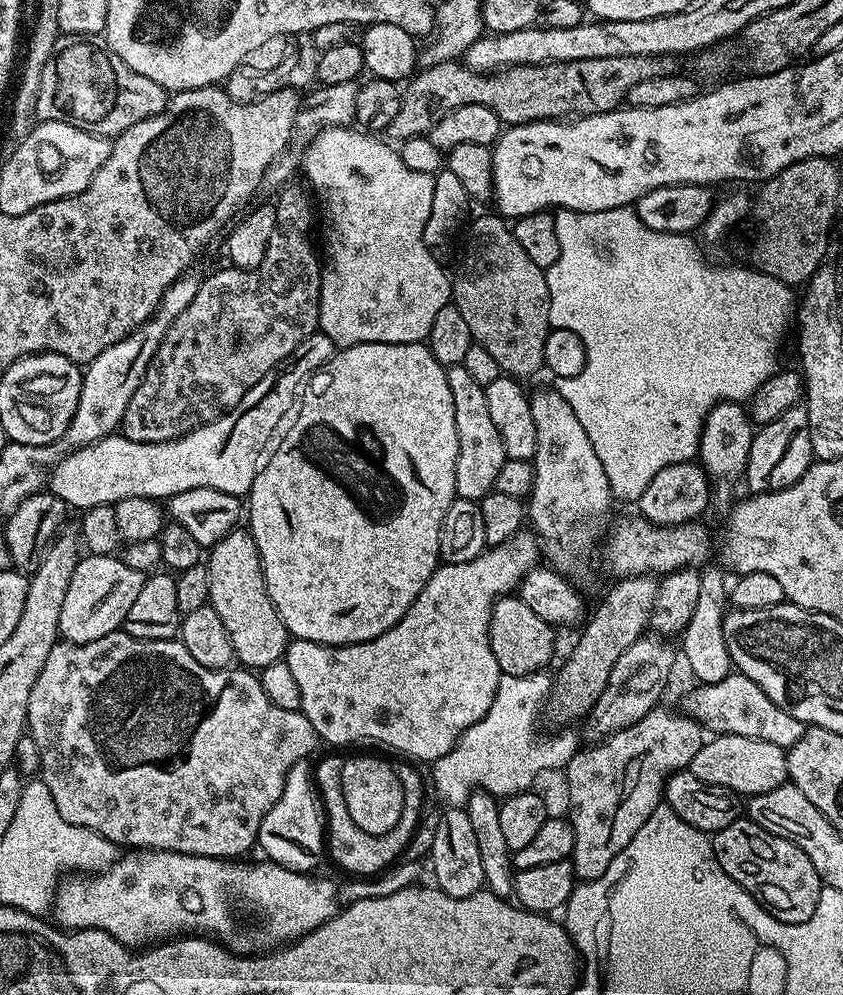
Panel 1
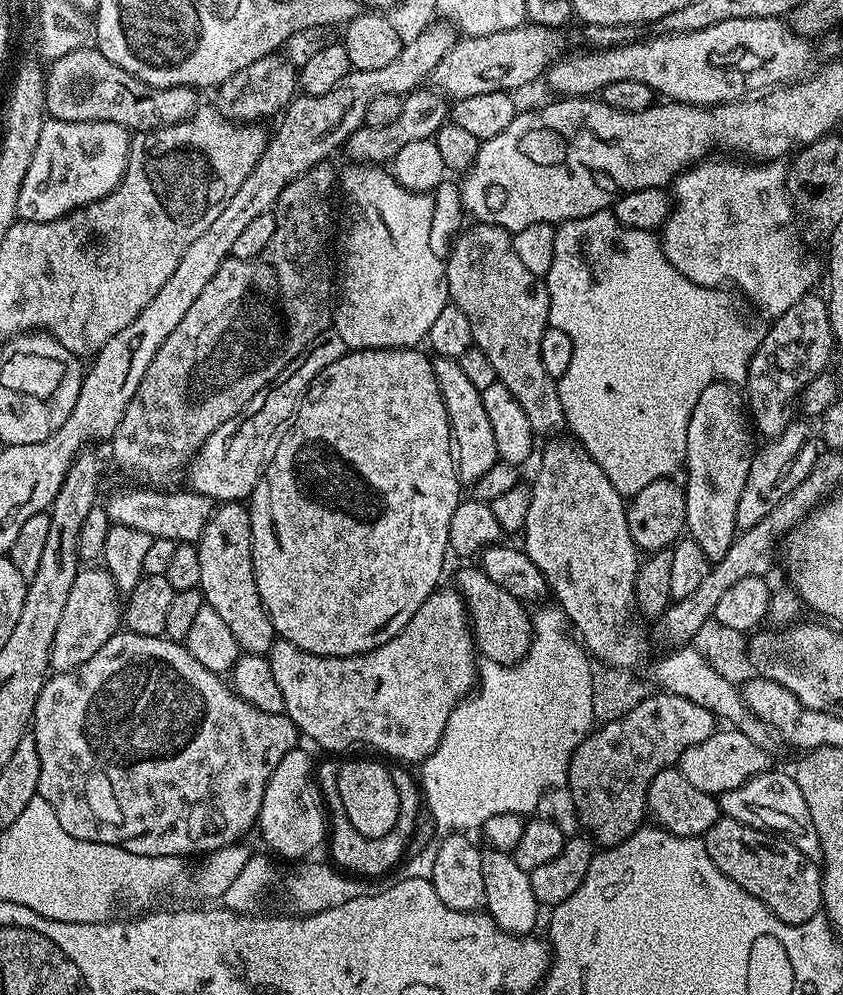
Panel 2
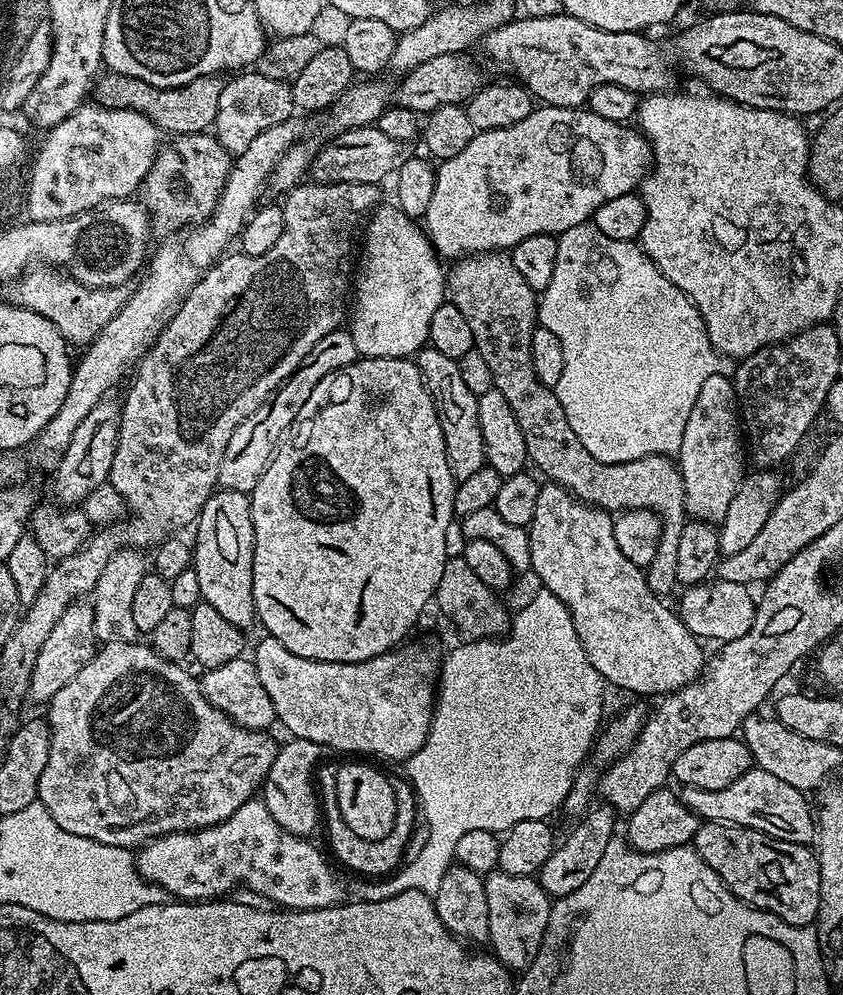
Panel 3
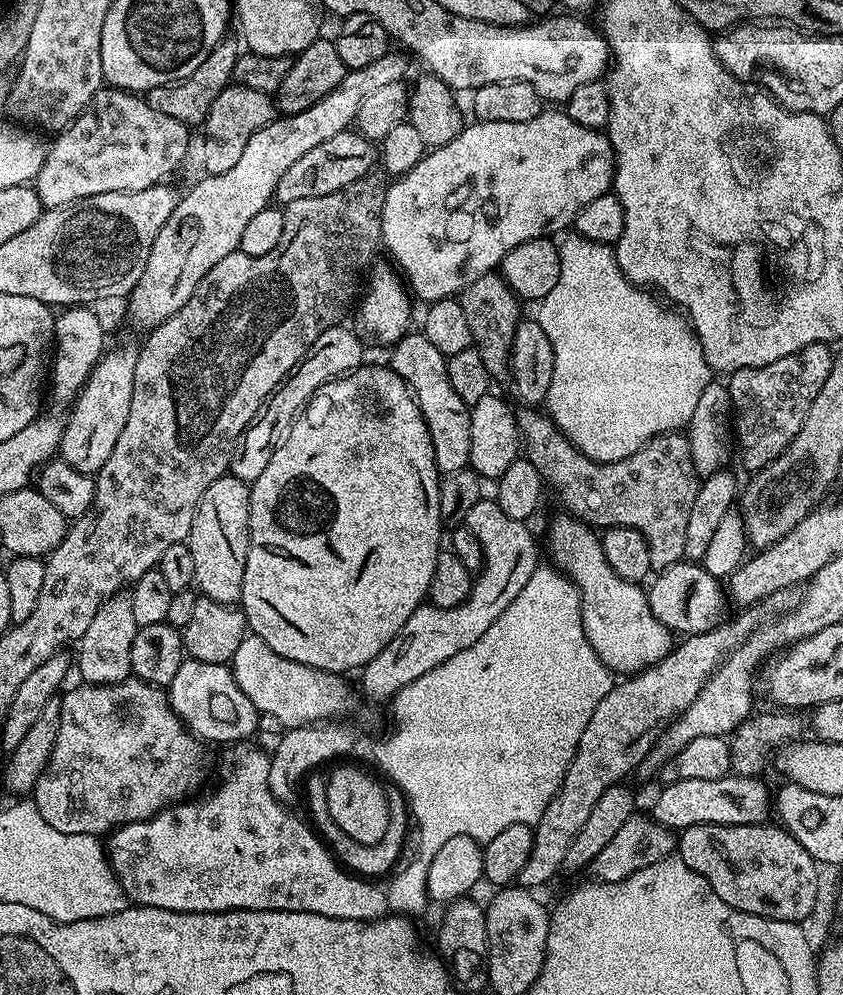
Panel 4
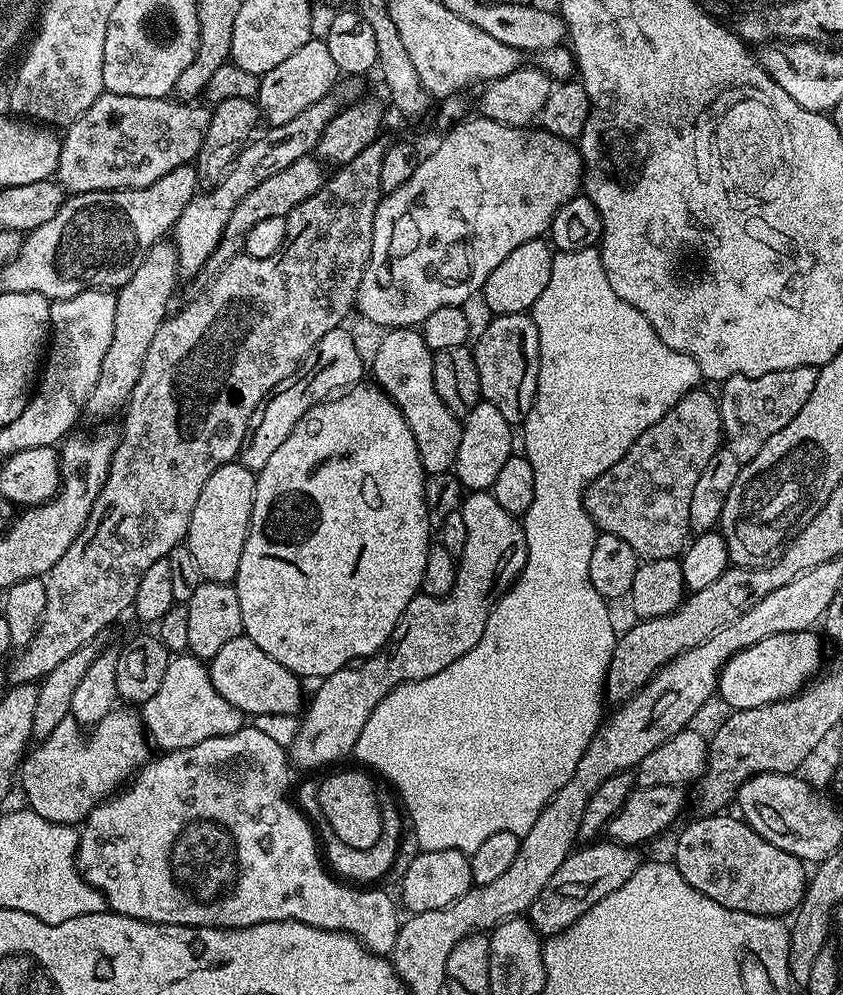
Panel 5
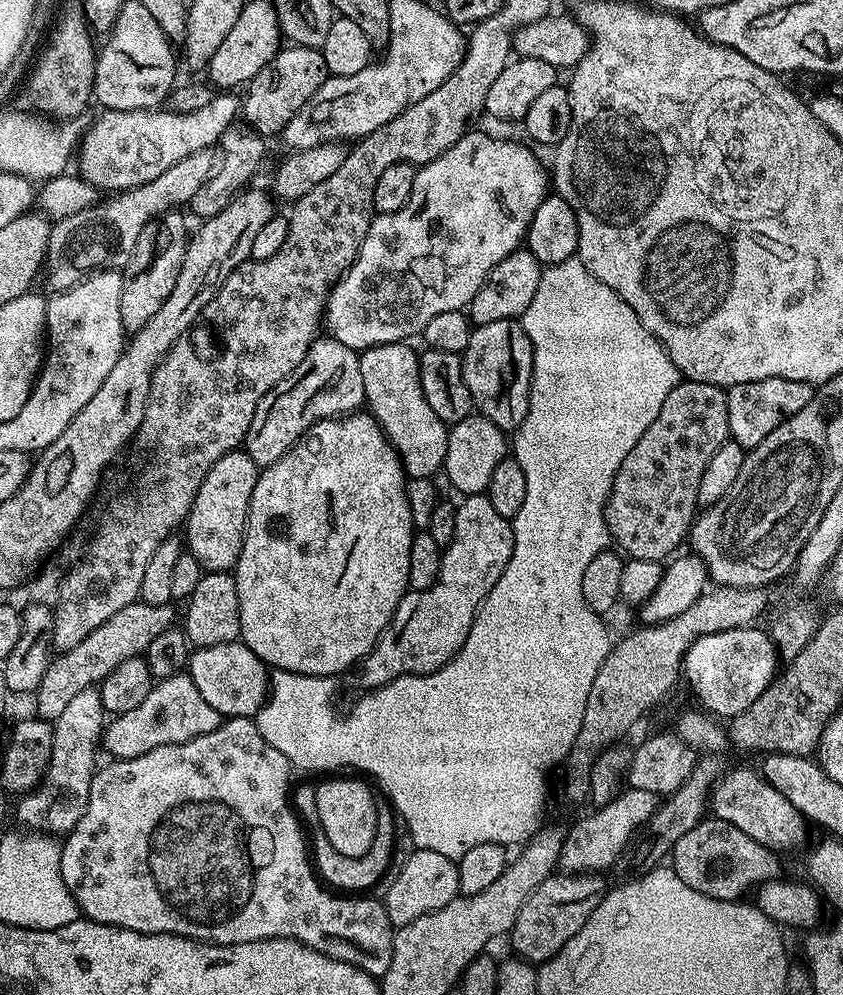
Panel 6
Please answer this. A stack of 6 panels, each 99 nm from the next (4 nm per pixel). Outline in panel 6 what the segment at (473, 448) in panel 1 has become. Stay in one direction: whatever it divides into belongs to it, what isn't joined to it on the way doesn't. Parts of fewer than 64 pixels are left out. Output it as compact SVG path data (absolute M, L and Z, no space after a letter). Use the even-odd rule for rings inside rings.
M408 342L376 344L359 353L364 404L370 415L380 423L380 429L388 436L388 441L400 456L405 473L411 478L432 478L435 477L435 472L439 473L444 466L449 425L444 424L442 418L434 414L434 410L430 410L430 402L426 402L426 394L422 394L420 358L417 349L412 349L412 346Z

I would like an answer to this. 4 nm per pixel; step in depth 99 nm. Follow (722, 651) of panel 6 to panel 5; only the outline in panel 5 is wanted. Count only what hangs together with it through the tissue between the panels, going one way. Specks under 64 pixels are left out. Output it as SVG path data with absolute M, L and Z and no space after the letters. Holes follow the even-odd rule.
M812 630L774 634L734 654L720 670L718 696L729 704L729 709L735 710L766 706L796 695L822 668L820 663L824 660L824 648L820 645L821 637L816 637L816 634Z

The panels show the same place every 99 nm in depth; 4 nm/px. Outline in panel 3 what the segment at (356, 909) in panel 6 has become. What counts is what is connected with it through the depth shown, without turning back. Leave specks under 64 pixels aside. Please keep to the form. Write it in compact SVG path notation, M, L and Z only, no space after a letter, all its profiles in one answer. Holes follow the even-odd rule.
M251 798L221 824L196 832L171 832L148 841L135 853L136 869L142 879L158 885L180 902L224 898L235 893L232 891L236 884L245 884L284 910L332 908L345 899L344 892L339 878L332 873L329 857L324 857L312 842L282 830L274 822L274 814L266 810L263 799Z

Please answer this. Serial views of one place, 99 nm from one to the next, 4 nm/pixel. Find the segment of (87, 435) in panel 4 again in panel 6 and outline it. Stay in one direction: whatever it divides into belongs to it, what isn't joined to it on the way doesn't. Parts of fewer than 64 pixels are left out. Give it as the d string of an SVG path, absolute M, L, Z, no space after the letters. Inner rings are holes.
M169 210L154 216L138 236L134 254L129 258L122 275L122 320L129 333L136 333L162 310L162 302L170 298L170 290L178 283L183 259L190 239L190 229L180 210Z

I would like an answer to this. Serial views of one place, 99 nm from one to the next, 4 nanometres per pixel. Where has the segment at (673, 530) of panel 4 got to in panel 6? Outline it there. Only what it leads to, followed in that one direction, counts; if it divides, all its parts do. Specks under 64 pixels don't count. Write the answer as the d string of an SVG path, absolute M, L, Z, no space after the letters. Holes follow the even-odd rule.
M681 379L680 383L674 386L674 390L666 394L666 402L662 402L662 410L658 410L658 418L654 418L646 434L638 438L634 450L630 450L626 458L622 458L622 466L618 466L614 486L604 507L608 535L625 557L633 560L664 562L677 551L675 548L683 540L685 543L689 539L692 521L698 515L696 502L698 482L702 482L706 462L714 458L714 450L718 450L718 446L722 446L727 439L729 439L727 391L719 384Z

